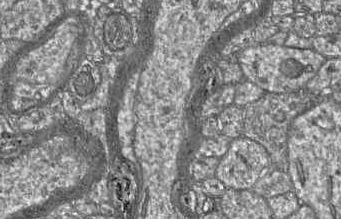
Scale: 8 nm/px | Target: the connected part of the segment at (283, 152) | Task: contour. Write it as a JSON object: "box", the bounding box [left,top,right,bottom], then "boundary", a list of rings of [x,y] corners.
{"box":[242,89,325,173],"boundary":[[[305,89],[290,93],[265,92],[258,100],[243,108],[244,123],[242,136],[261,144],[270,156],[272,167],[288,173],[288,130],[290,124],[296,116],[314,106],[320,100],[321,95],[325,94],[314,94]]]}

